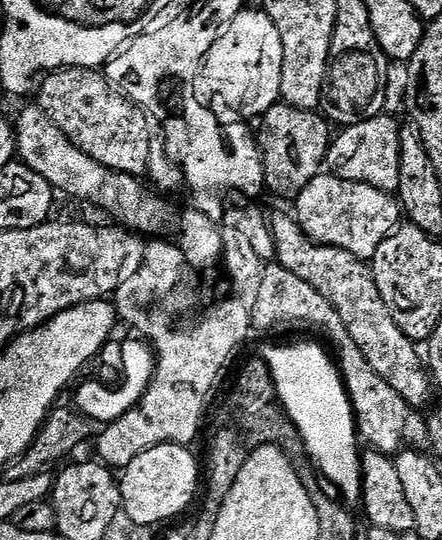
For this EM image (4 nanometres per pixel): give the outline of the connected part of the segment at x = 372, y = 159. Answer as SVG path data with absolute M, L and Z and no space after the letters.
M383 114L368 118L359 124L343 127L342 132L330 142L328 168L342 180L376 186L382 192L397 193L400 186L400 156L402 154L402 128L400 124Z

